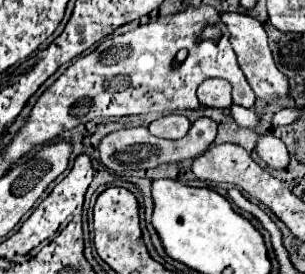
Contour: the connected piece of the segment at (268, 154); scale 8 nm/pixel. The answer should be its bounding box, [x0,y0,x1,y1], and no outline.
[256,135,288,169]

